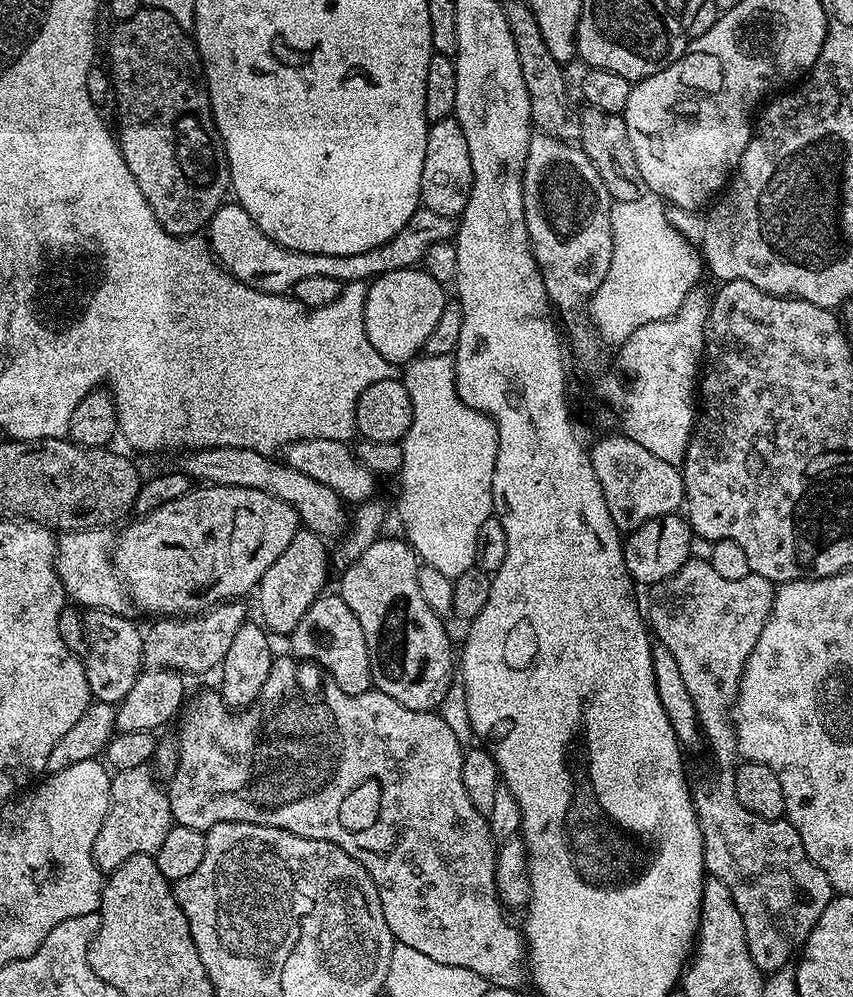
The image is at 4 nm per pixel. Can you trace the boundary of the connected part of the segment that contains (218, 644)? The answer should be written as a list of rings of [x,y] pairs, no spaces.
[[[221,602],[205,608],[203,612],[183,618],[156,618],[151,621],[144,638],[144,664],[151,668],[168,668],[171,672],[189,674],[188,672],[208,672],[211,668],[219,669],[226,658],[226,650],[230,650],[230,642],[234,642],[234,634],[246,622],[244,608],[240,602]]]

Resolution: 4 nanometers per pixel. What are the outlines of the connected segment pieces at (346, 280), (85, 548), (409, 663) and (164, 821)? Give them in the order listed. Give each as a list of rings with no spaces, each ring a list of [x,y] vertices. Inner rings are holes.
[[[235,202],[221,204],[206,225],[206,239],[222,267],[238,282],[275,296],[291,293],[293,286],[302,282],[302,278],[321,276],[336,280],[343,286],[359,280],[368,282],[387,272],[419,265],[435,244],[451,241],[453,236],[453,217],[434,214],[434,210],[423,206],[417,208],[410,222],[406,222],[390,242],[362,254],[306,254],[290,250],[262,234],[254,218],[250,218],[243,206]]]
[[[105,526],[103,528],[79,528],[77,532],[65,532],[55,541],[54,559],[56,562],[56,573],[64,587],[65,597],[76,604],[81,604],[81,609],[101,608],[107,612],[123,613],[124,600],[126,604],[126,589],[120,579],[120,573],[116,571],[115,564],[110,559],[110,549],[114,544],[113,529]]]
[[[379,538],[374,541],[360,557],[343,569],[341,576],[344,577],[340,580],[338,594],[346,602],[346,606],[350,606],[350,610],[354,610],[354,618],[358,618],[358,622],[362,626],[362,634],[366,634],[366,646],[370,654],[370,670],[372,671],[372,683],[375,691],[382,694],[390,694],[390,698],[394,698],[394,702],[402,702],[402,706],[406,706],[410,710],[430,712],[439,709],[439,704],[443,705],[445,703],[446,692],[454,683],[454,648],[452,652],[452,640],[448,637],[447,630],[444,629],[445,621],[437,616],[434,610],[426,604],[426,599],[422,598],[422,593],[418,586],[419,567],[416,553],[407,539],[399,539],[385,540],[385,538]]]
[[[147,767],[116,772],[112,776],[112,805],[102,822],[102,830],[98,830],[98,838],[94,838],[94,862],[101,872],[110,874],[118,870],[126,858],[154,854],[173,826],[167,791]]]

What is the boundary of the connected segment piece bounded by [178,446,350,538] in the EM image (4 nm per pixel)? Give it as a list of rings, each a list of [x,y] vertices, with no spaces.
[[[197,448],[189,451],[178,464],[179,471],[188,475],[193,481],[205,485],[226,486],[227,488],[249,488],[262,490],[262,494],[270,494],[274,498],[282,498],[300,515],[300,523],[309,532],[315,532],[321,537],[328,538],[331,532],[336,532],[349,523],[350,516],[344,513],[345,501],[339,493],[330,490],[330,486],[322,486],[322,482],[314,482],[304,472],[294,470],[288,464],[275,464],[271,455],[259,452],[253,448]]]

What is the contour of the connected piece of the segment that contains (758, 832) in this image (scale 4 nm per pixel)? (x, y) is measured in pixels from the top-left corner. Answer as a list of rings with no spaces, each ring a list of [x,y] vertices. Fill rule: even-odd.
[[[690,558],[673,576],[651,585],[649,592],[652,593],[648,596],[646,616],[650,621],[650,628],[654,633],[655,639],[659,643],[664,644],[666,650],[670,650],[670,654],[674,654],[674,662],[678,662],[678,670],[682,670],[682,679],[686,681],[686,690],[690,690],[690,698],[694,698],[694,710],[698,710],[700,730],[705,738],[706,748],[712,751],[712,756],[716,759],[717,766],[721,768],[720,776],[714,777],[712,784],[710,781],[704,780],[700,785],[695,785],[692,794],[692,800],[696,803],[696,817],[700,823],[702,838],[704,839],[704,871],[708,876],[718,878],[718,882],[726,882],[726,890],[730,890],[730,898],[734,898],[734,906],[738,906],[738,914],[742,914],[742,926],[746,926],[746,946],[750,950],[750,958],[754,962],[754,966],[760,968],[761,973],[771,974],[785,967],[789,963],[788,959],[792,955],[793,959],[803,949],[804,943],[808,940],[810,930],[818,922],[818,918],[822,918],[822,910],[826,910],[826,906],[832,900],[834,889],[830,878],[826,878],[823,870],[818,865],[813,864],[812,860],[806,854],[806,846],[802,846],[802,838],[798,838],[798,830],[794,830],[794,826],[789,824],[787,819],[767,820],[766,818],[758,818],[758,814],[750,814],[750,810],[746,810],[742,806],[742,802],[738,802],[738,798],[734,794],[734,778],[732,777],[732,773],[738,764],[738,753],[736,750],[736,730],[732,727],[730,713],[732,711],[732,703],[736,701],[736,695],[740,689],[740,679],[744,673],[748,655],[754,650],[754,646],[762,634],[764,624],[767,622],[768,615],[772,609],[774,585],[771,580],[767,580],[761,576],[750,575],[746,578],[738,578],[735,582],[727,578],[722,578],[715,572],[714,566],[708,564],[707,559],[696,559]]]

